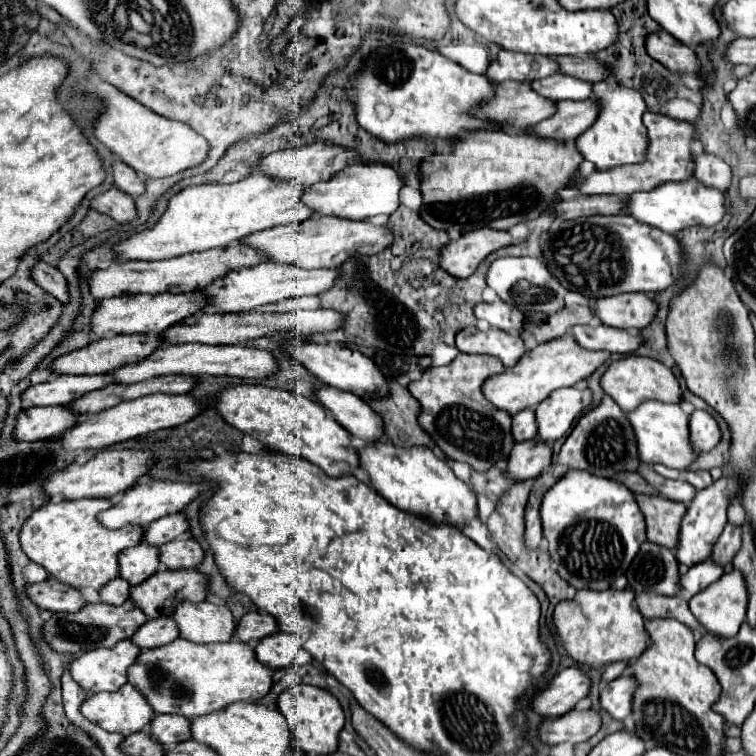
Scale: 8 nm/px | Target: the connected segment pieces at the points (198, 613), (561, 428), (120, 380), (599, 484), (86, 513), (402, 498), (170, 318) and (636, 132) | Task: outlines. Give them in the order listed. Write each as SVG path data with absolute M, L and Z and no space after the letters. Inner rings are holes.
M185 599L175 607L173 619L181 637L193 643L231 641L237 625L225 605L213 605L209 601L193 603Z
M557 389L545 401L541 401L535 409L537 415L537 435L543 443L551 445L561 439L575 417L579 417L591 403L589 389Z
M185 343L185 345L165 345L155 349L149 357L133 363L123 365L107 373L117 385L133 385L139 381L147 381L153 377L165 375L181 375L181 377L195 377L195 375L231 375L231 377L247 377L247 379L261 379L273 375L277 371L277 363L273 355L265 349L243 347L243 345L203 345L203 343Z
M569 471L545 493L541 503L541 523L543 535L549 541L549 555L559 577L575 589L609 589L613 581L627 571L639 551L639 545L645 541L645 519L633 493L625 489L625 485L591 475L589 471Z
M77 499L77 501L49 501L25 521L19 531L19 541L23 553L45 567L47 573L75 589L91 585L101 589L107 581L119 575L117 553L141 543L141 527L121 527L121 529L105 529L97 525L95 515L101 509L109 507L109 499Z
M389 441L369 443L359 449L359 465L369 475L373 489L403 511L429 517L437 523L461 527L465 519L477 517L477 495L465 481L455 477L451 467L429 447L395 447Z
M161 293L161 295L119 295L111 299L101 299L91 315L89 327L95 339L103 339L109 333L113 335L159 335L169 325L183 321L185 317L197 313L203 309L203 297L199 293L185 293L185 295L173 295L173 293Z
M603 79L603 81L593 83L593 97L601 111L595 123L575 139L575 147L579 149L579 153L601 171L627 165L627 163L635 163L635 161L643 161L645 145L647 145L647 129L641 121L641 115L647 111L647 105L641 93L625 85L617 85L613 89L609 81Z

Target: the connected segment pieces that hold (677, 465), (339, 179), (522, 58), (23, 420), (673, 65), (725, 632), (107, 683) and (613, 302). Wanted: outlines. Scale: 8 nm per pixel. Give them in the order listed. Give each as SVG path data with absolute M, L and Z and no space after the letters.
M649 399L649 401L643 401L631 413L627 413L627 419L635 431L637 451L639 451L639 459L643 463L649 463L649 465L663 463L667 467L683 471L683 469L687 469L689 463L695 461L697 455L689 449L689 437L687 437L689 415L683 413L679 405Z
M355 163L327 181L305 187L303 203L311 209L313 219L321 217L339 217L349 221L363 221L371 215L391 215L399 207L399 189L403 181L393 167L383 163Z
M501 49L497 59L491 61L485 75L491 83L501 83L501 81L507 81L507 79L531 83L535 79L549 77L555 71L557 71L557 65L553 65L551 57L527 55L527 53Z
M29 407L15 417L15 441L39 441L59 437L77 419L75 413L65 413L59 407Z
M663 29L647 37L645 49L653 59L661 61L669 71L683 71L691 75L699 73L699 61L693 49L671 37Z
M733 569L727 575L723 575L719 581L711 583L707 589L691 597L689 609L695 615L695 619L701 623L705 633L725 637L725 639L733 637L739 631L741 623L745 621L745 613L747 613L747 589L745 589L745 581L741 573Z
M129 639L119 641L113 649L93 649L73 659L69 671L85 691L117 691L127 683L127 667L137 659L141 649Z
M621 293L611 297L599 297L595 301L593 313L601 323L609 327L643 329L653 321L657 305L649 295Z

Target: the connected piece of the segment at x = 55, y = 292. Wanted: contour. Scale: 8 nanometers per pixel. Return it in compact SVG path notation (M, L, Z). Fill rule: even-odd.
M37 261L33 267L31 267L31 277L33 281L45 289L47 293L51 293L53 297L57 297L61 303L65 303L69 299L69 293L67 293L67 281L65 277L59 273L57 267L51 267L47 265L45 261Z

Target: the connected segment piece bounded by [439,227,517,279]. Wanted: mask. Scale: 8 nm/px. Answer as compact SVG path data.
M477 229L471 233L463 233L457 241L449 241L441 249L439 257L439 267L445 269L449 275L465 279L469 277L477 265L493 251L517 243L507 231L497 231L497 229Z

